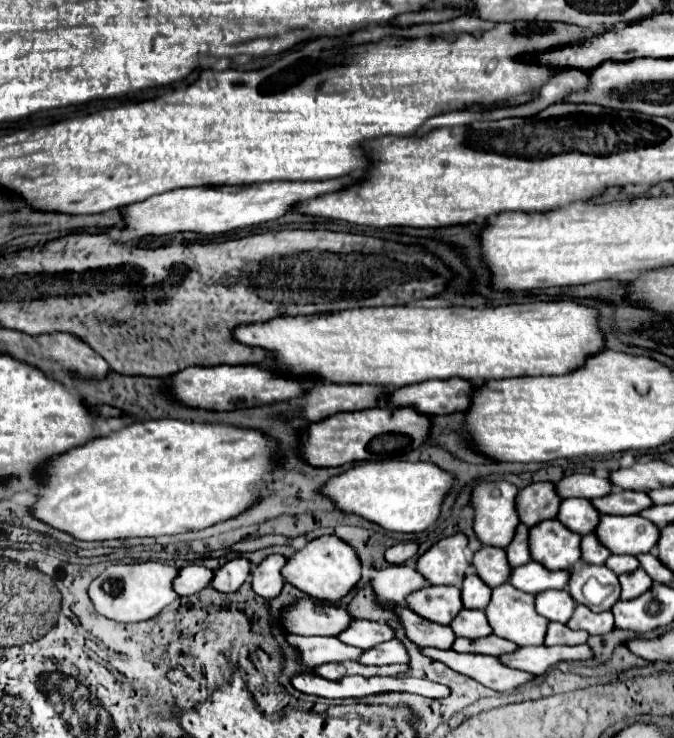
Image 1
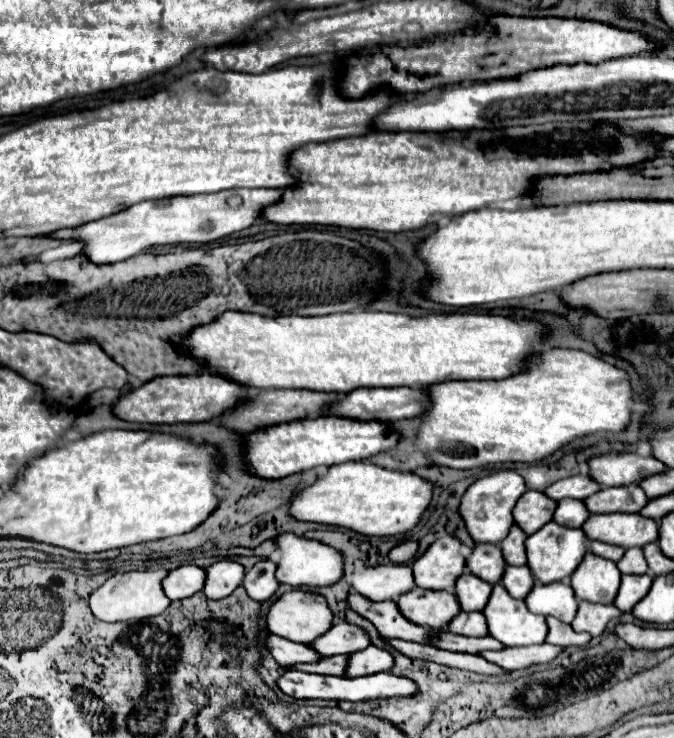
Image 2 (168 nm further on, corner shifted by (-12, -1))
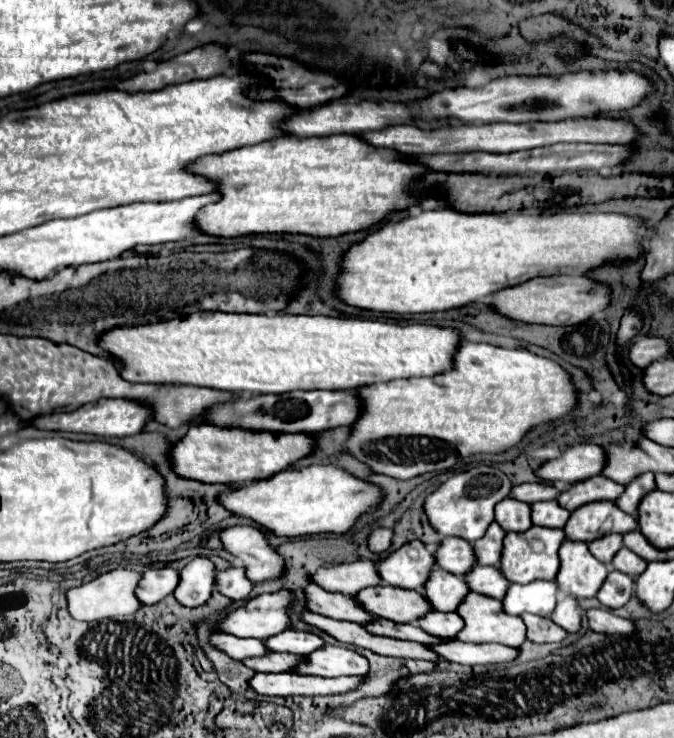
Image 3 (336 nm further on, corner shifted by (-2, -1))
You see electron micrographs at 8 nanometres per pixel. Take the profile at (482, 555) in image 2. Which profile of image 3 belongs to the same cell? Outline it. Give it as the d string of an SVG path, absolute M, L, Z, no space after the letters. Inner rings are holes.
M442 538L434 558L442 570L458 576L464 576L476 564L472 546L462 538Z

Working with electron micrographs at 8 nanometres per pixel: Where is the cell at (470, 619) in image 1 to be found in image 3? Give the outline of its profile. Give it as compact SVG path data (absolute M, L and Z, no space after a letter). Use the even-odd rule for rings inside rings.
M428 612L418 620L418 626L430 636L448 640L462 630L462 618L456 612Z

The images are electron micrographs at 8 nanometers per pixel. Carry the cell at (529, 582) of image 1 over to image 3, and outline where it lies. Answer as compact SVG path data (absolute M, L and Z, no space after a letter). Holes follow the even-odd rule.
M472 566L468 574L464 574L464 582L468 584L470 592L478 592L484 596L492 598L502 598L506 594L508 582L506 578L498 572L496 566Z

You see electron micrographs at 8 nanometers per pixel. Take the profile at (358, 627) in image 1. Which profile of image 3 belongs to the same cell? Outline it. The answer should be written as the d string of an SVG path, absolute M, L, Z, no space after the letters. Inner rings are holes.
M284 630L276 636L262 640L262 644L272 652L290 652L298 656L306 656L316 648L324 646L324 640L312 632L298 632L298 630Z

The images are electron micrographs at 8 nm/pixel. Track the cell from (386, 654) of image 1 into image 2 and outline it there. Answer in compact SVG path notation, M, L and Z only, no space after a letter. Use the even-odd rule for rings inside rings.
M370 646L362 652L354 652L350 654L350 662L348 662L348 678L356 678L356 676L368 676L368 674L378 674L378 672L386 672L394 666L394 656L378 646Z

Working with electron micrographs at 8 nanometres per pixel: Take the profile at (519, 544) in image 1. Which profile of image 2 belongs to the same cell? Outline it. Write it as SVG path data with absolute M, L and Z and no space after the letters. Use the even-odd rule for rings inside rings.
M514 524L512 532L508 534L508 538L504 538L500 542L500 548L504 552L504 560L510 566L524 566L526 564L526 546L524 546L526 538L528 538L526 532L520 530L520 526Z

